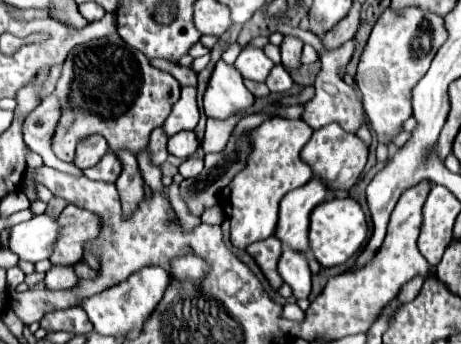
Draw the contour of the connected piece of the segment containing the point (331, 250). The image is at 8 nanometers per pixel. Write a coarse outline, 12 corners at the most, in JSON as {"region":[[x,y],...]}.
{"region":[[352,199],[310,215],[310,249],[322,267],[346,263],[368,241]]}

